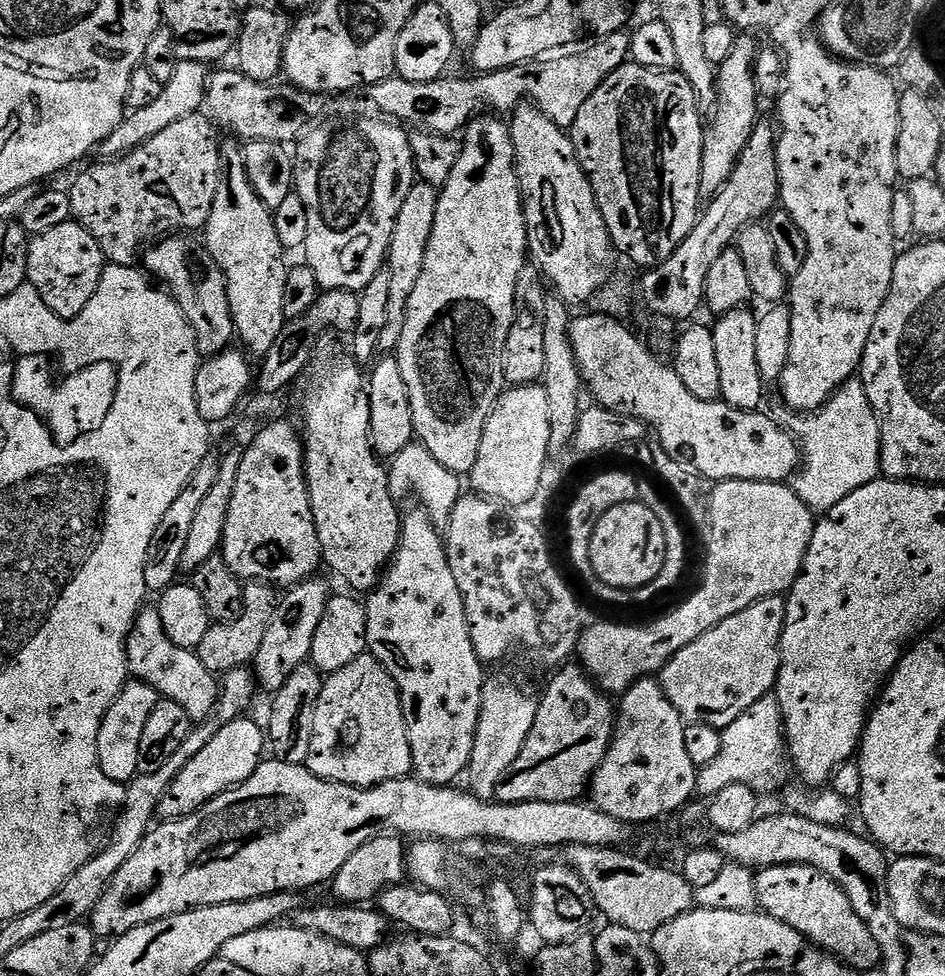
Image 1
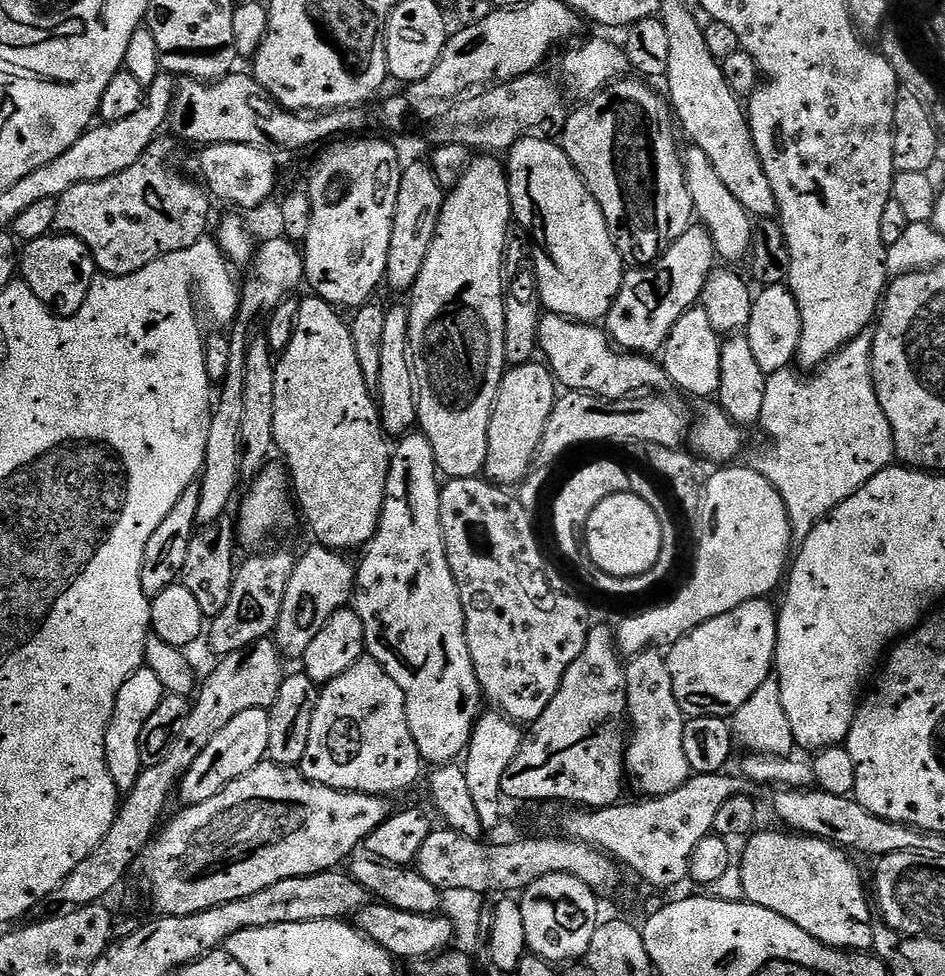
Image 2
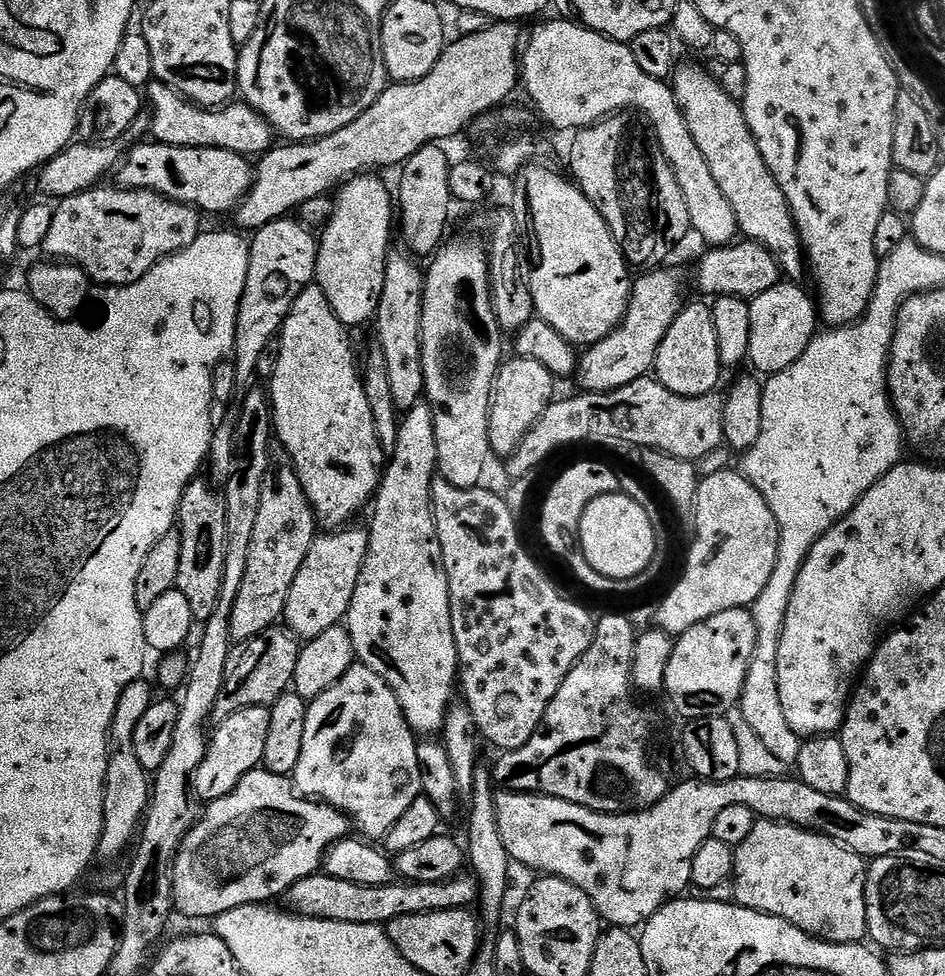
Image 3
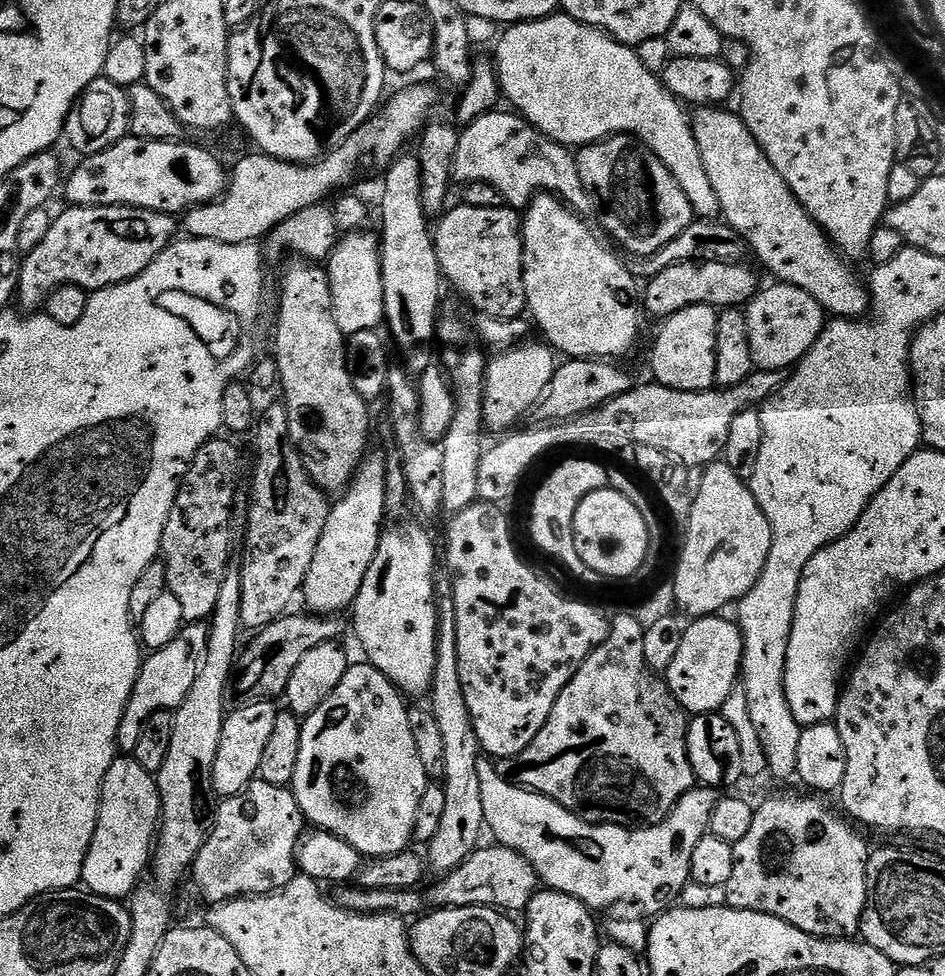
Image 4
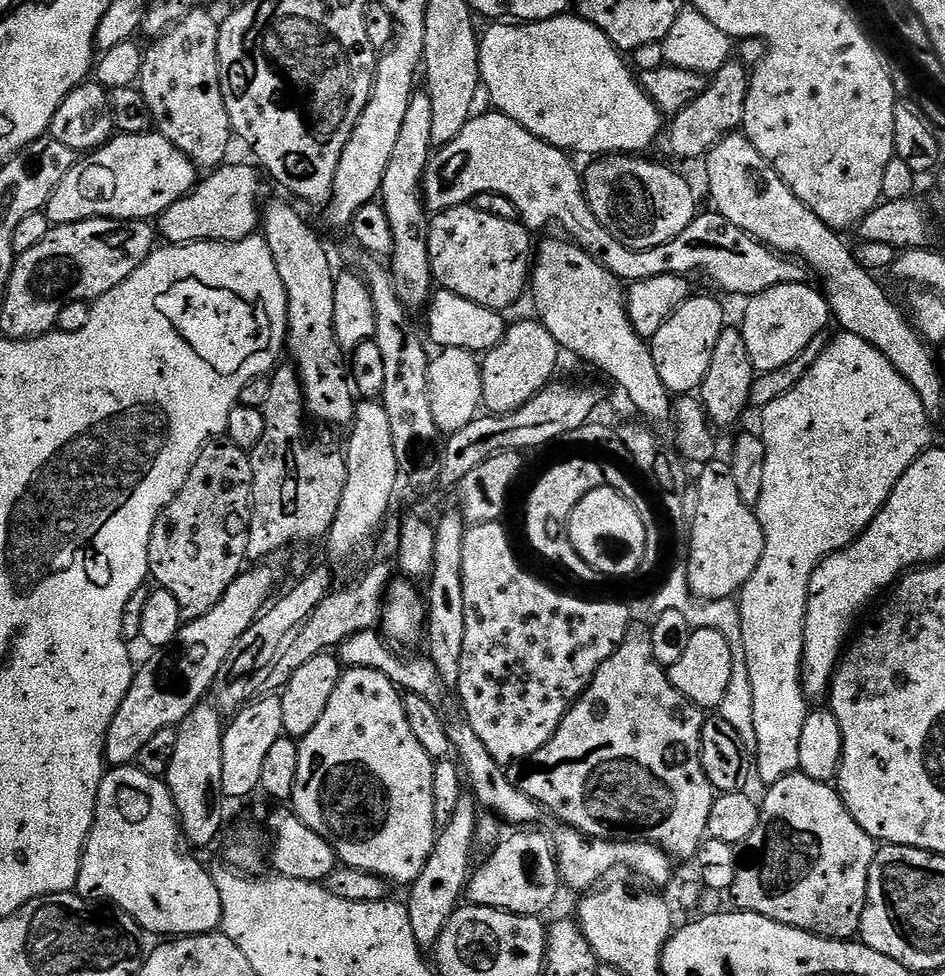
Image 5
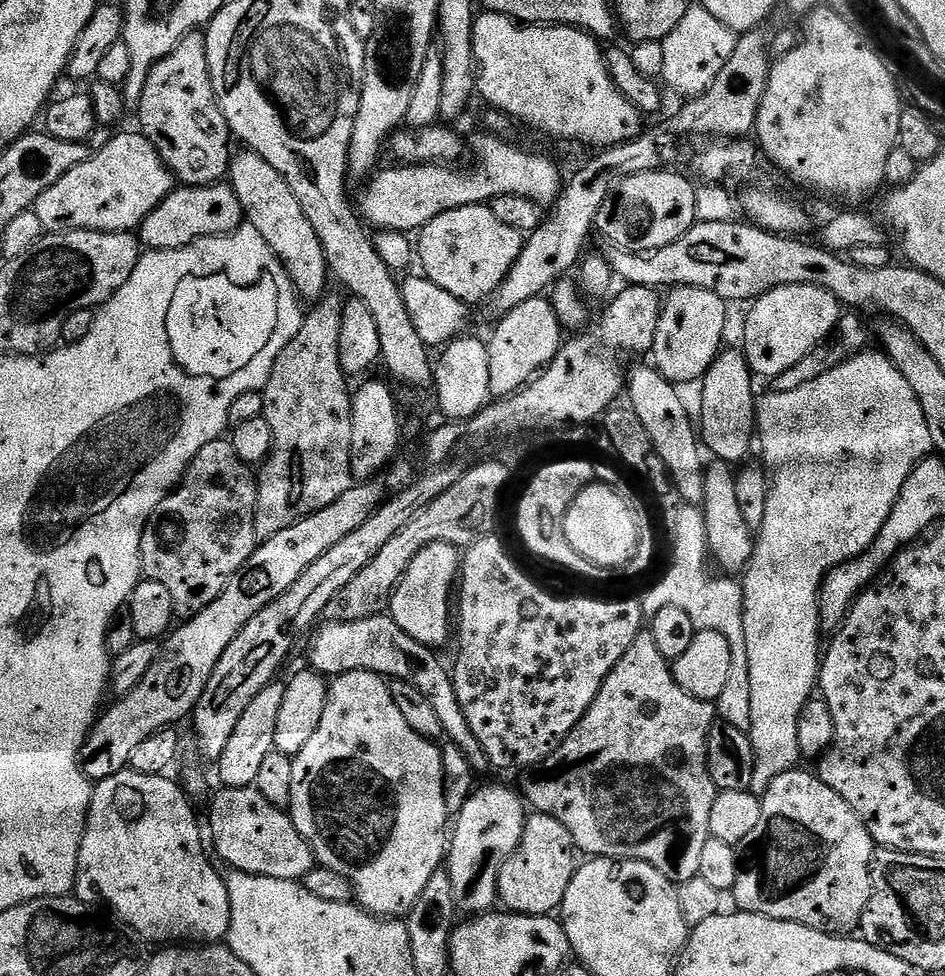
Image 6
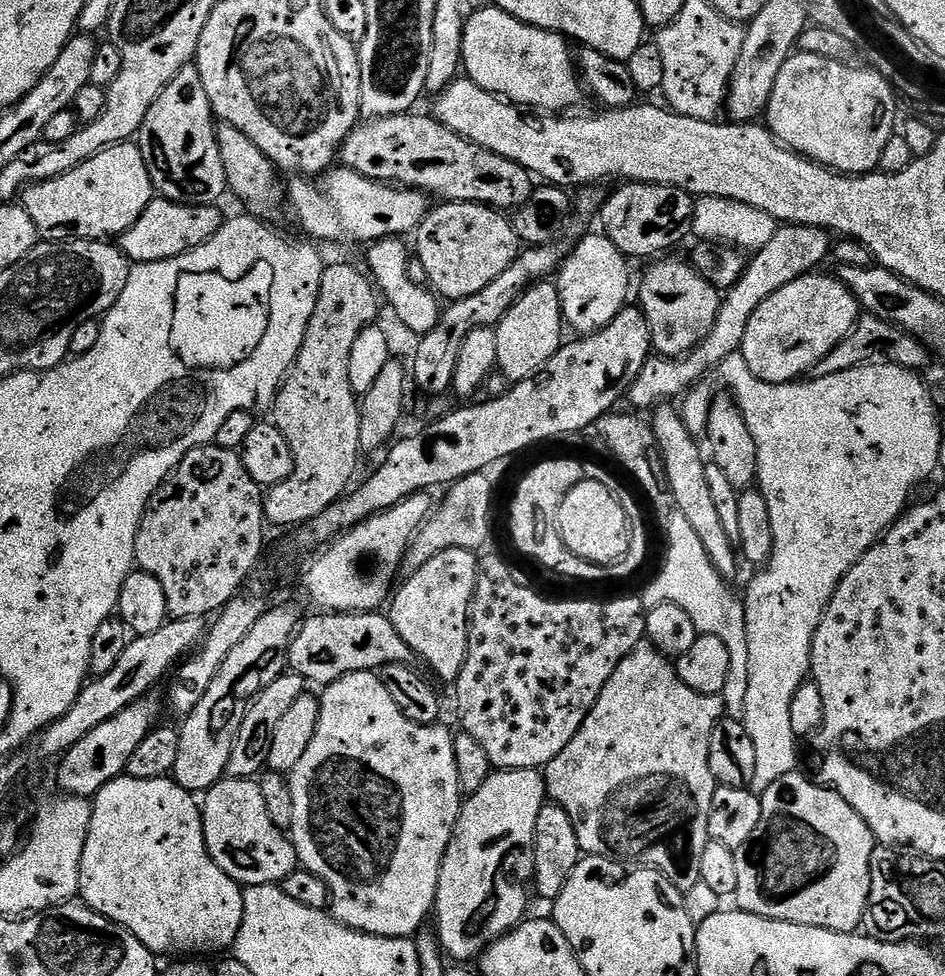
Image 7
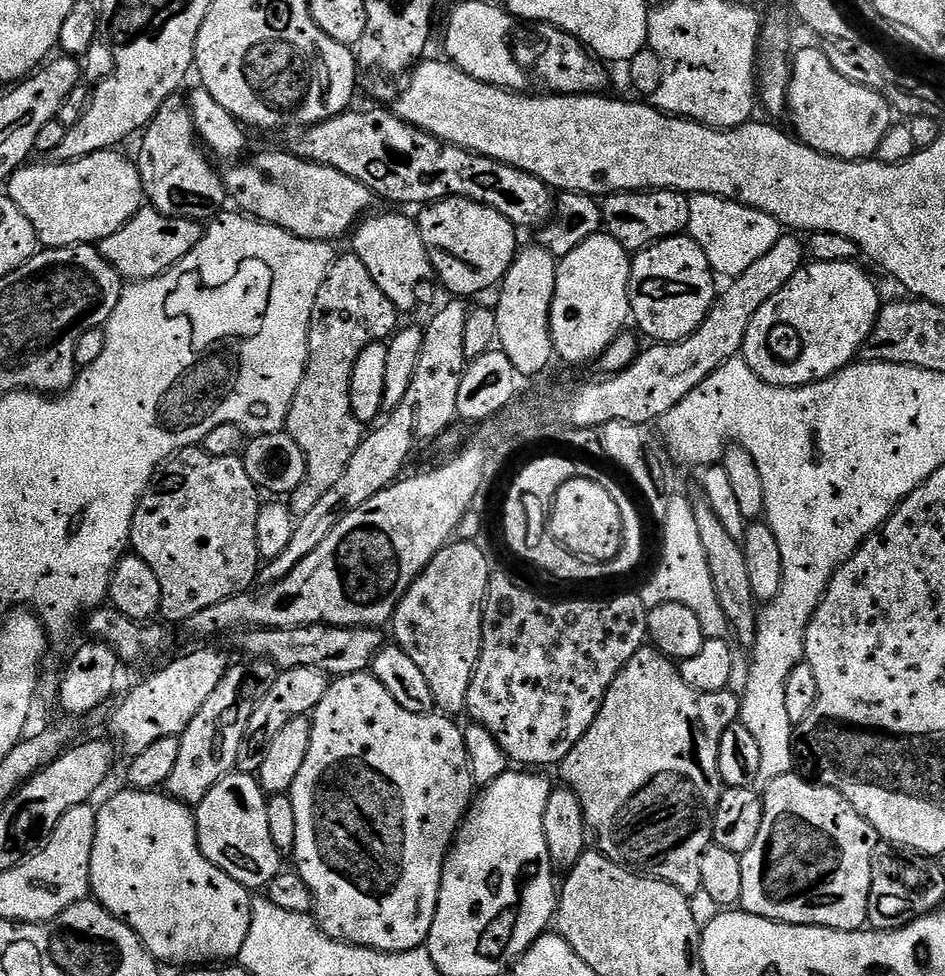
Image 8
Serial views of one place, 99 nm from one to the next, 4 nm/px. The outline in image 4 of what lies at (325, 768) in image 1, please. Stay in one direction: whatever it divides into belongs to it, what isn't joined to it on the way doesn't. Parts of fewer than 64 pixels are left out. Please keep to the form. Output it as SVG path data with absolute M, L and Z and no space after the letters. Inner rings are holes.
M367 662L353 663L346 670L346 674L342 674L342 682L338 682L338 686L334 686L334 694L330 694L330 698L326 698L326 702L322 702L322 706L318 706L318 710L314 710L314 714L305 716L302 720L302 742L298 754L298 767L294 769L294 778L290 785L290 790L300 807L300 813L304 815L304 819L309 825L316 824L312 826L315 826L319 831L329 832L331 836L342 838L342 842L350 842L350 846L354 846L354 850L358 850L361 857L364 858L393 856L399 852L409 851L416 835L418 806L422 806L422 798L430 783L430 777L422 766L422 758L418 758L418 750L414 746L414 734L410 734L409 705L404 704L403 699L405 700L405 697L400 689L375 666Z

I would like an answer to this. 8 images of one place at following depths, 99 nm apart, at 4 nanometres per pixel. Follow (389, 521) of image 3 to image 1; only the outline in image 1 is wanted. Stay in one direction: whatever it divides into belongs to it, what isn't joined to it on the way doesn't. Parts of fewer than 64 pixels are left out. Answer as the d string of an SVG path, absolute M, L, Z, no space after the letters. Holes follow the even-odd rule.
M415 507L403 513L396 552L383 569L380 583L367 593L366 638L370 655L382 662L385 670L396 679L410 738L415 779L448 786L468 770L484 697L486 668L474 650L474 642L470 642L462 590L458 590L458 582L454 582L441 529L433 524L423 507Z

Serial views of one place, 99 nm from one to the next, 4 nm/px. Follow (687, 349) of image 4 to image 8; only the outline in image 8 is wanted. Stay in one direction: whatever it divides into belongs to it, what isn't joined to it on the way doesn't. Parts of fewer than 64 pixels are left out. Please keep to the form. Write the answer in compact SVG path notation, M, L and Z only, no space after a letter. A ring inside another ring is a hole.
M687 234L671 236L657 244L641 248L631 257L629 270L629 306L631 319L649 336L649 341L661 344L679 344L708 316L718 295L717 277L710 262Z

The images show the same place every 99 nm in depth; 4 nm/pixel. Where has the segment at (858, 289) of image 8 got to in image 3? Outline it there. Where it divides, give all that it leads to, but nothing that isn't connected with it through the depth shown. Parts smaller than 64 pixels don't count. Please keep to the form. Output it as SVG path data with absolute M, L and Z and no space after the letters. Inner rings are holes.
M781 282L750 300L750 350L747 363L757 368L757 373L771 374L786 370L810 346L817 336L818 304L800 289L796 282Z

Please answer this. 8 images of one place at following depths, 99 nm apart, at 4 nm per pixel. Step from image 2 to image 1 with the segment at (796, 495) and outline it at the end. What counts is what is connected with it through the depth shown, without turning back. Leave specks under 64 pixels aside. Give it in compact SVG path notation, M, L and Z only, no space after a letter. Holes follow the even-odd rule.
M853 378L816 411L800 414L790 431L802 449L802 463L791 477L790 487L813 513L828 512L846 494L866 486L881 475L880 423L864 393L864 383Z

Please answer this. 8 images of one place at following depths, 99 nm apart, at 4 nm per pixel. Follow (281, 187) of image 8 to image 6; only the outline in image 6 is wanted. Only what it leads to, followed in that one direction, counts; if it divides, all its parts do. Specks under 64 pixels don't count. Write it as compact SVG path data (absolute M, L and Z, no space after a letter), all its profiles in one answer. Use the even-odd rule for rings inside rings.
M488 134L492 136L480 136L473 144L470 144L470 152L476 155L476 165L473 166L469 172L455 172L457 169L452 166L445 166L443 164L410 164L407 166L391 166L383 172L383 170L377 171L375 175L371 177L363 185L364 193L360 196L360 204L358 200L358 212L361 217L373 229L385 232L386 230L394 230L395 232L402 232L405 234L416 234L419 233L421 228L424 228L434 218L438 218L438 214L446 214L446 210L454 210L455 208L461 208L462 206L470 206L471 204L488 204L495 196L501 196L502 194L518 194L522 198L530 198L530 202L539 204L541 206L551 206L555 204L556 200L560 196L562 191L562 176L560 180L560 168L552 160L547 160L544 156L539 156L536 152L527 152L524 148L519 148L516 144L507 144L504 140L499 140L496 134Z

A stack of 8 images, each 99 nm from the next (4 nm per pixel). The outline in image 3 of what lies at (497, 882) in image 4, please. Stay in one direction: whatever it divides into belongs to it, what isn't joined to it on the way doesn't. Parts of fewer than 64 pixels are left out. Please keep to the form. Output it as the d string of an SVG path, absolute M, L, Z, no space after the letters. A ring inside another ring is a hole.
M317 874L302 878L302 882L294 882L294 886L284 893L282 900L289 904L285 905L297 916L387 926L394 918L406 918L406 914L426 914L451 908L467 909L477 903L479 895L480 885L472 874L461 874L453 880L442 882L393 882L382 886L358 886L354 882L342 882L342 878Z

